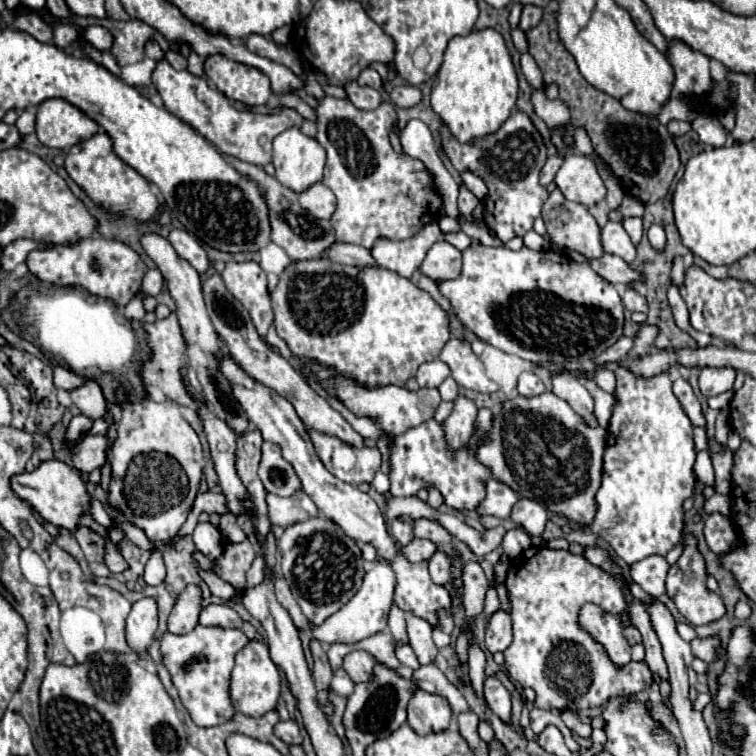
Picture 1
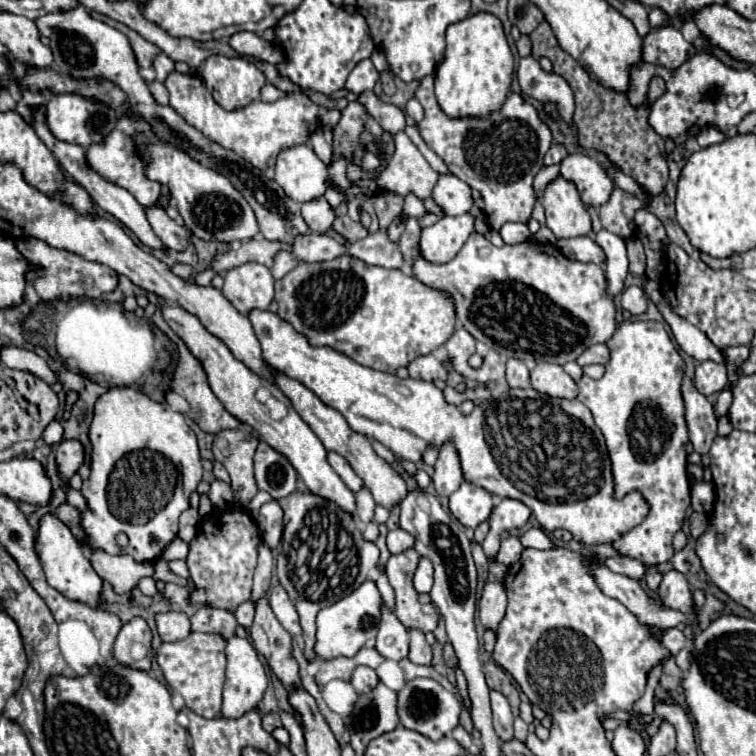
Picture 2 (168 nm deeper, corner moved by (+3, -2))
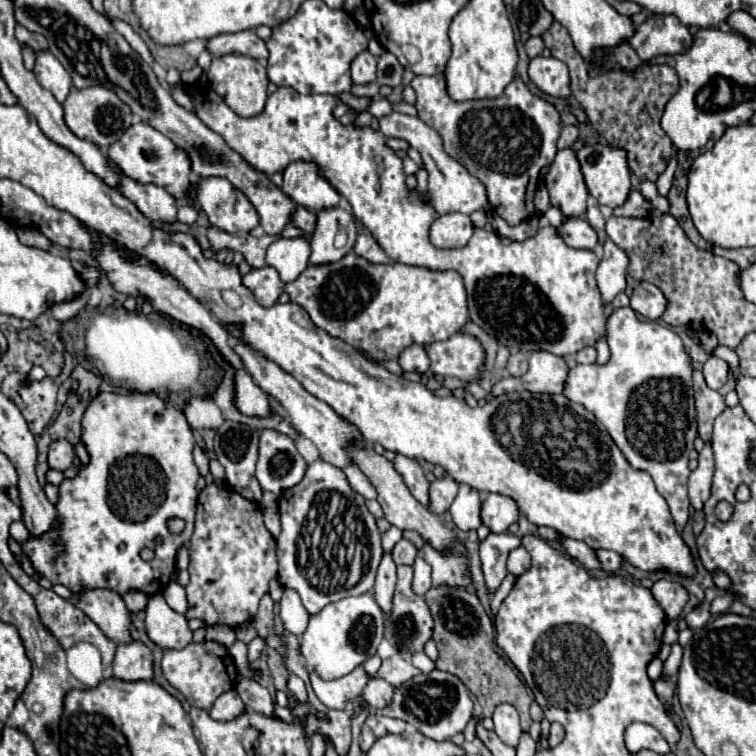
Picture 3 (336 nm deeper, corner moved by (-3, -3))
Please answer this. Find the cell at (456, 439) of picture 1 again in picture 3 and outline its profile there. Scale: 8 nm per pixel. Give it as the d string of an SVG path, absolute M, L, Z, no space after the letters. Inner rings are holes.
M445 474L443 478L435 478L431 482L431 510L437 512L437 514L445 514L451 506L451 502L455 500L455 494L459 492L459 484L449 476Z

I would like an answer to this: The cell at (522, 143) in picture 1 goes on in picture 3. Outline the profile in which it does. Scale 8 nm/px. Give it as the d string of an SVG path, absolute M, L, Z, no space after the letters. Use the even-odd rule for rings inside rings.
M443 74L415 76L411 86L417 94L419 118L441 136L447 154L479 178L493 210L513 226L535 216L533 198L539 172L555 160L561 132L561 118L553 104L531 94L519 76L495 100L453 102L445 92Z

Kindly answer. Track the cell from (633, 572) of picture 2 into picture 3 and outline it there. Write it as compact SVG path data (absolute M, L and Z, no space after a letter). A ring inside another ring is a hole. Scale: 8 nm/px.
M597 550L597 558L601 560L601 566L603 570L611 572L611 574L617 574L621 570L621 564L623 564L623 558L611 550Z

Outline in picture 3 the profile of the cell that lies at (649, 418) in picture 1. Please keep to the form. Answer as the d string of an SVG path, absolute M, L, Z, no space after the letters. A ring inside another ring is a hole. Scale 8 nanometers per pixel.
M617 308L607 320L607 344L611 350L611 360L605 366L597 364L579 364L569 370L565 396L577 404L583 404L589 412L595 414L599 422L607 428L609 436L615 440L617 448L623 452L627 462L635 470L647 472L659 494L667 500L675 528L683 532L683 526L689 520L689 496L687 496L687 478L689 478L689 452L693 450L693 440L697 438L697 412L693 404L691 388L691 358L683 348L681 338L665 328L659 322L641 322L631 308Z

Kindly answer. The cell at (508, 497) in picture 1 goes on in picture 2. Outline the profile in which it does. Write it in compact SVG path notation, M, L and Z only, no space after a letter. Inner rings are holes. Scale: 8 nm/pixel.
M463 481L461 487L449 497L449 511L453 513L453 517L461 525L471 529L489 519L493 505L495 501L491 493L485 493L485 489L477 489L467 481Z

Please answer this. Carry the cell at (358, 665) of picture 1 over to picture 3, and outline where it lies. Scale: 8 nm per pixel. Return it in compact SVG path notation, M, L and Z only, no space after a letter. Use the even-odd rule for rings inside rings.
M373 676L373 678L367 682L367 686L363 688L361 696L365 698L365 702L369 704L371 710L385 708L385 706L389 706L389 702L391 702L393 686L391 686L389 682L383 682L383 678Z

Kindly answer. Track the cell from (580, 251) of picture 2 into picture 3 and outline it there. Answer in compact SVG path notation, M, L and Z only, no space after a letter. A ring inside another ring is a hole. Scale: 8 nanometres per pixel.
M585 218L565 220L559 226L559 234L571 248L577 248L577 250L595 250L597 248L597 234Z

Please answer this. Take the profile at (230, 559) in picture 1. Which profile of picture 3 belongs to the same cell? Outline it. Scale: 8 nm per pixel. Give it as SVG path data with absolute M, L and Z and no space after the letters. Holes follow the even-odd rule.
M215 484L205 486L199 494L197 516L195 516L195 532L189 542L189 574L191 580L185 586L187 590L187 618L199 618L205 624L225 624L225 626L239 626L249 622L257 614L257 606L261 596L269 590L269 580L277 576L277 554L275 554L275 540L269 530L263 526L263 514L255 502L241 498L231 488L219 488Z

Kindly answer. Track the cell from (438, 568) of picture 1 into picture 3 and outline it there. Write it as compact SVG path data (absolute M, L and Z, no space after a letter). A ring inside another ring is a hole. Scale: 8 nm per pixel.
M417 556L413 568L415 568L413 590L423 596L423 594L427 594L427 590L431 590L431 566L427 566L427 562L421 556Z

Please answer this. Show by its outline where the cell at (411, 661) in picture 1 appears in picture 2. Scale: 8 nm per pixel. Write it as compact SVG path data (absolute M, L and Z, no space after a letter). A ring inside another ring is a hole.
M385 603L381 605L381 627L375 649L385 659L395 659L395 661L407 657L409 653L409 633Z

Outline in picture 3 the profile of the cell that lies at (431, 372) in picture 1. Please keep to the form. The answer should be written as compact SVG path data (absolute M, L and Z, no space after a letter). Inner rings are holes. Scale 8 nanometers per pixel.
M409 346L401 352L399 364L405 372L419 372L425 374L431 366L431 360L427 358L427 352L421 346Z

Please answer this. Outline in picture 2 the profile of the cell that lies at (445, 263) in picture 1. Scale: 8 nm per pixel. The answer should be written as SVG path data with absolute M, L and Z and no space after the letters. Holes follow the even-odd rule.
M469 213L457 217L441 217L435 225L421 231L421 253L427 261L441 263L455 257L467 237L475 231Z

